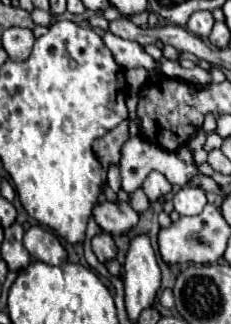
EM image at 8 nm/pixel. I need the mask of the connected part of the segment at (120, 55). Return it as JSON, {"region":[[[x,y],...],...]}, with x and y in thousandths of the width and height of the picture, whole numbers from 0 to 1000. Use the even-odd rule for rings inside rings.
{"region":[[[455,99],[446,130],[463,136],[463,148],[498,167],[498,185],[532,204],[532,210],[584,210],[610,204],[628,216],[662,216],[688,210],[671,179],[654,179],[619,142],[602,130],[567,130],[567,123],[532,123],[481,99]]]}

